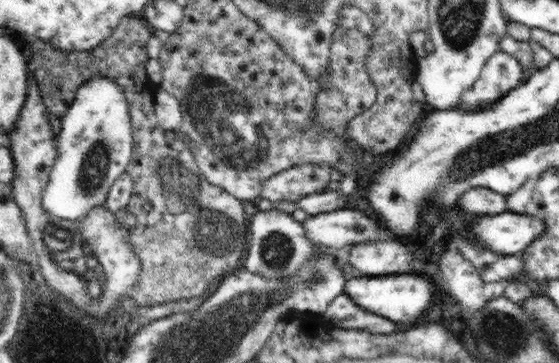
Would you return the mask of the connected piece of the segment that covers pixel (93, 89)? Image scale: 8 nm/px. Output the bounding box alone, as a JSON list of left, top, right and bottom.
[41,76,134,222]

